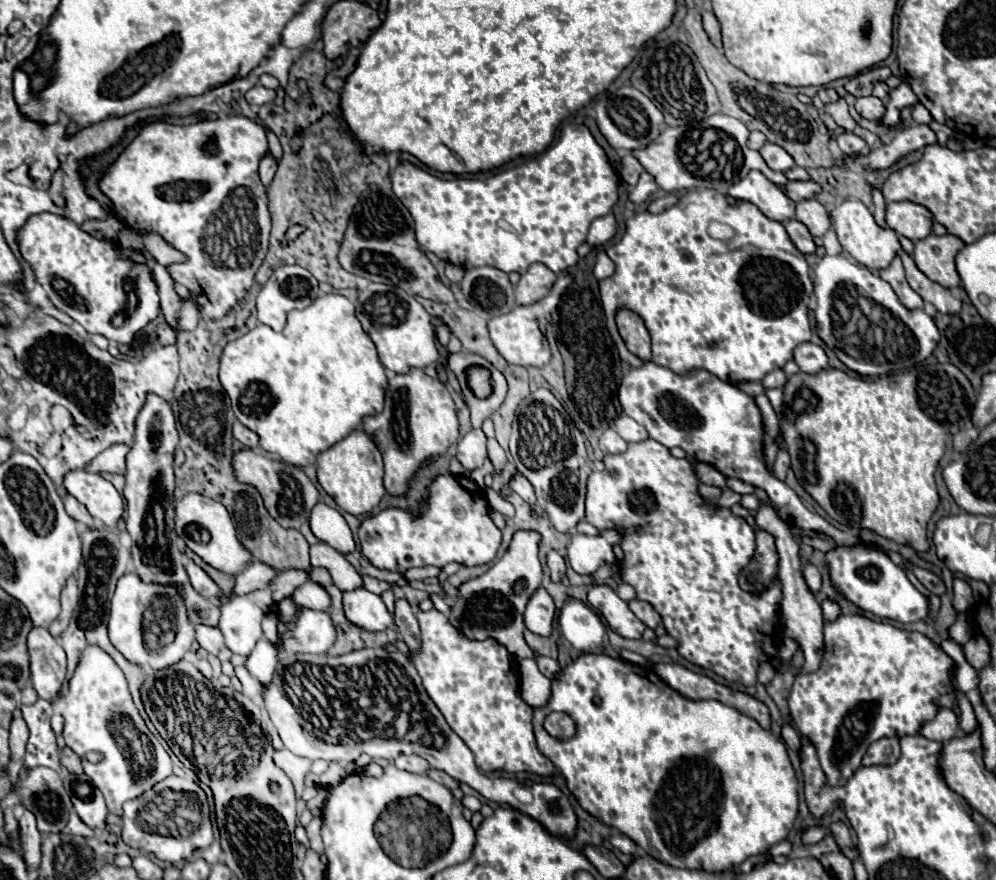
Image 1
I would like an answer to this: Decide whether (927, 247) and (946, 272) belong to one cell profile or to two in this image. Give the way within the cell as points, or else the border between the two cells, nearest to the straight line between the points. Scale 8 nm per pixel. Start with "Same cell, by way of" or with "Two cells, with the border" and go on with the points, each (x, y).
Same cell, by way of (944, 272)

